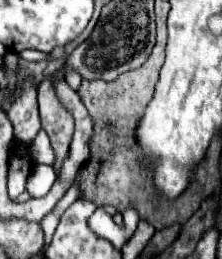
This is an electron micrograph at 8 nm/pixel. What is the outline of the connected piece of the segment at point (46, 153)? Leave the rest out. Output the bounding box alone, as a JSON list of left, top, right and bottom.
[30,130,56,164]

